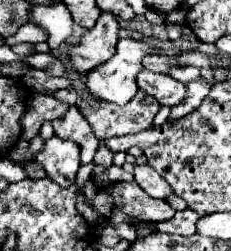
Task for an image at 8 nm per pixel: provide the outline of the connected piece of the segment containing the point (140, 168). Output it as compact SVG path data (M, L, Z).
M135 165L133 177L135 177L135 183L155 199L167 199L173 195L173 189L169 187L169 183L149 165Z

